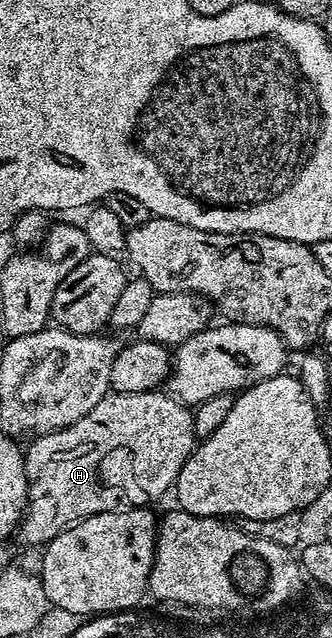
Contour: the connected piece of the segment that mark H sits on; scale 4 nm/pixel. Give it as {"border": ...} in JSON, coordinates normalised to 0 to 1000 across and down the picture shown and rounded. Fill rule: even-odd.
{"border":[[[485,610],[431,616],[331,616],[286,635],[286,641],[274,641],[274,647],[262,647],[262,654],[238,654],[226,666],[96,690],[69,707],[87,787],[75,790],[57,828],[66,848],[133,854],[181,832],[277,807],[461,792],[506,763],[512,768],[530,759],[539,735],[551,735],[581,707],[581,649],[530,619]]]}

